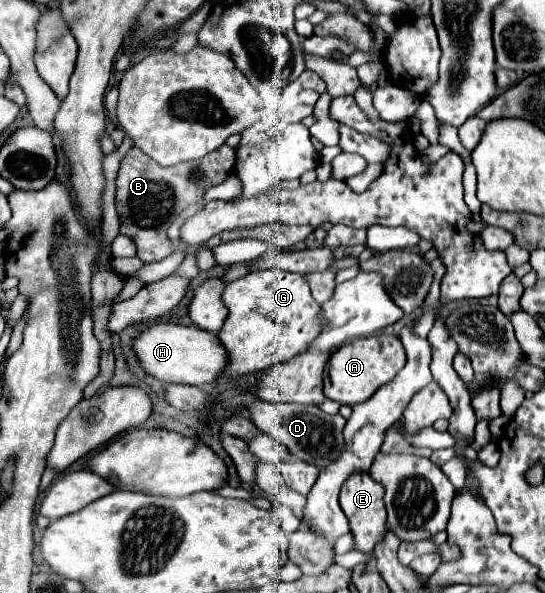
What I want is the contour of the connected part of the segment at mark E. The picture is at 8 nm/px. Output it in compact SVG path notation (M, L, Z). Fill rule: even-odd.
M368 471L352 473L340 489L340 507L350 521L350 529L354 533L356 549L364 553L372 553L376 541L386 533L386 509L384 509L384 487L370 477Z

